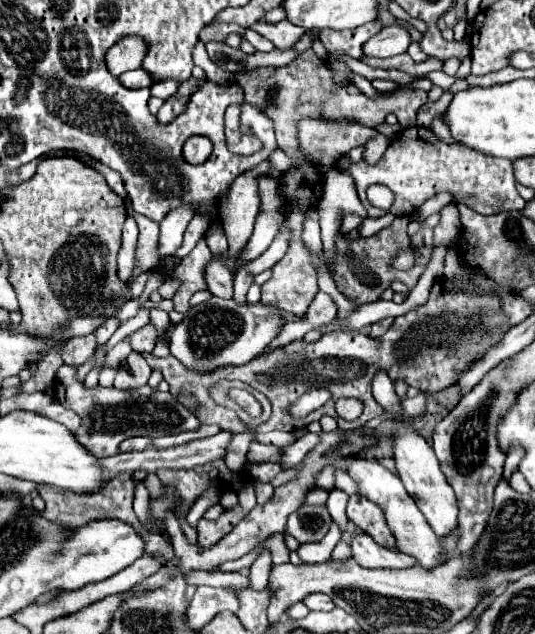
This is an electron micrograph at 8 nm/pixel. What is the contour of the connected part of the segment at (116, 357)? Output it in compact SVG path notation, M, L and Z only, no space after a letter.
M123 339L123 341L119 341L119 343L107 353L105 365L107 365L107 367L121 367L121 363L127 359L129 353L131 353L131 345L129 345L127 339Z

